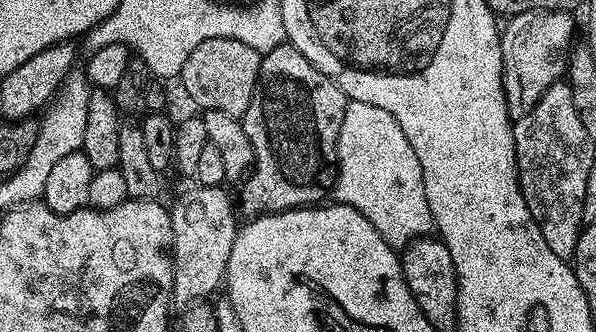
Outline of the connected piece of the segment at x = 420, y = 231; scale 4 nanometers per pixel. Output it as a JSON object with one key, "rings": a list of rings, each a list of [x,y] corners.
{"rings":[[[358,101],[346,104],[337,140],[337,181],[331,193],[337,196],[336,204],[350,205],[364,215],[395,250],[434,232],[427,191],[423,191],[423,167],[419,167],[415,147],[407,143],[403,127],[383,107]]]}

